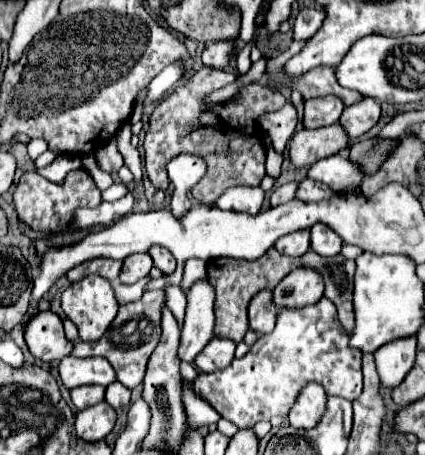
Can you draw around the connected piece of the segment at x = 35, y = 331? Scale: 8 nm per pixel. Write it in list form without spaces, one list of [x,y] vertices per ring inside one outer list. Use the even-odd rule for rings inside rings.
[[[52,311],[36,313],[24,331],[30,353],[46,363],[62,361],[70,355],[74,341],[68,341],[62,329],[62,319]]]

